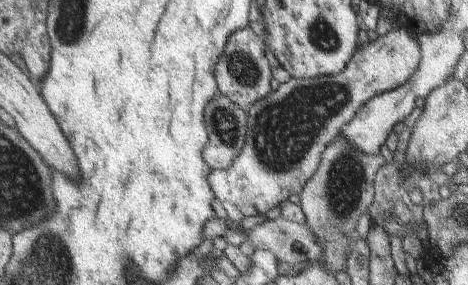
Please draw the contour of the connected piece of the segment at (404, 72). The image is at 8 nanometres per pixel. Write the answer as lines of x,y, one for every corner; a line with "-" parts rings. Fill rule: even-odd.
403,26
397,29
391,29
383,36
378,36
373,42
362,45
359,52
356,52
355,57
347,64
343,72
339,75
322,76
310,79
294,79
290,78
288,82
284,84
279,84
276,90
272,91
271,96
264,96
264,99
256,100
251,107
248,107
247,115
247,139
246,143
243,145
242,150
240,150
239,156
236,156
235,160
232,160
232,164
228,168
221,170
212,170
212,176
208,176
208,184
212,184
212,193
215,194
216,200
222,205
227,213
227,217
234,222
241,222
244,218
250,218
250,216
258,216
258,214
264,214
268,210
272,210
274,206
280,205
288,199
290,194
298,195
303,191
304,184
311,179
313,175
318,171
319,161
322,159
323,152
327,149
328,144
332,143
332,140
339,136
342,129
358,114
358,111
363,107
364,103
367,103
369,99
375,98
380,95
380,92
392,91
394,88
399,88
410,76
412,72
416,71
419,67
418,62
422,59
420,52
418,52
418,44
404,32
400,30

